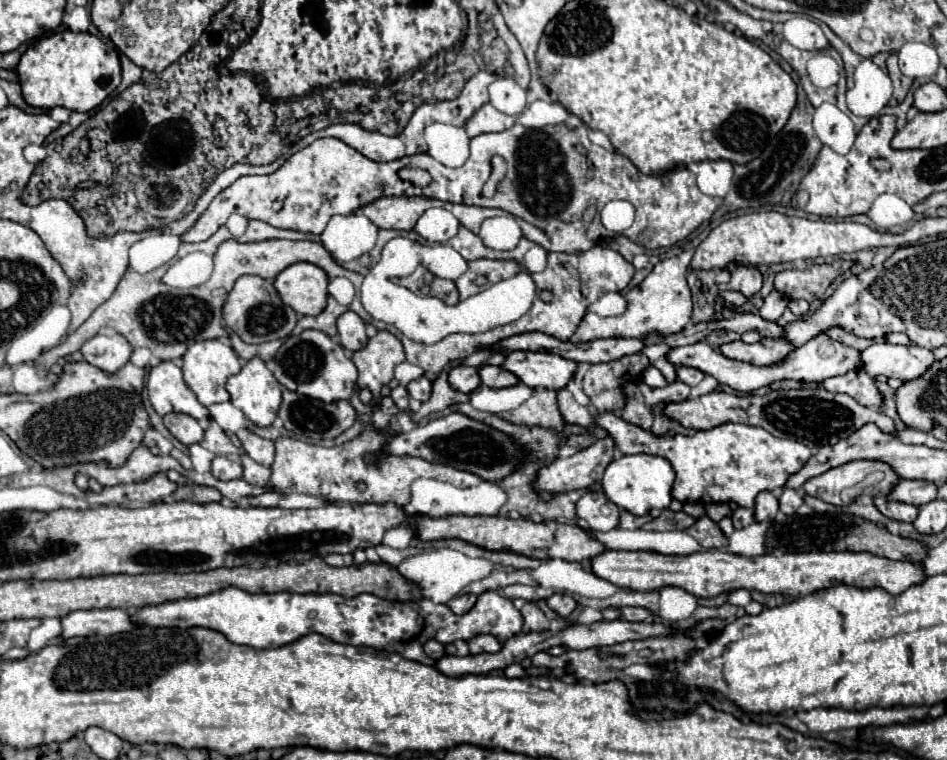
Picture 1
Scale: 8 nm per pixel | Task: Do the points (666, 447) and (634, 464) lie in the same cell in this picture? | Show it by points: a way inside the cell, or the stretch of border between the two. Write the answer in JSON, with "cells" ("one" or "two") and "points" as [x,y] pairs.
{"cells":"two","points":[[618,454],[630,455],[646,453],[665,458],[668,462],[670,462],[675,472],[675,480],[672,488],[673,498]]}

